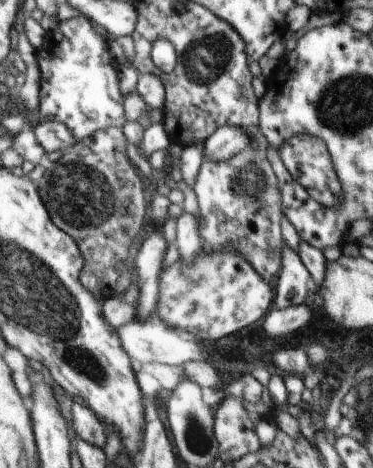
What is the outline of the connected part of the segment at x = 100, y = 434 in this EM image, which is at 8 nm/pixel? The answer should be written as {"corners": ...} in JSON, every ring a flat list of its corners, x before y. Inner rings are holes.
{"corners":[[81,400,72,403,72,423,79,439,104,449,107,445,107,429,102,419]]}

